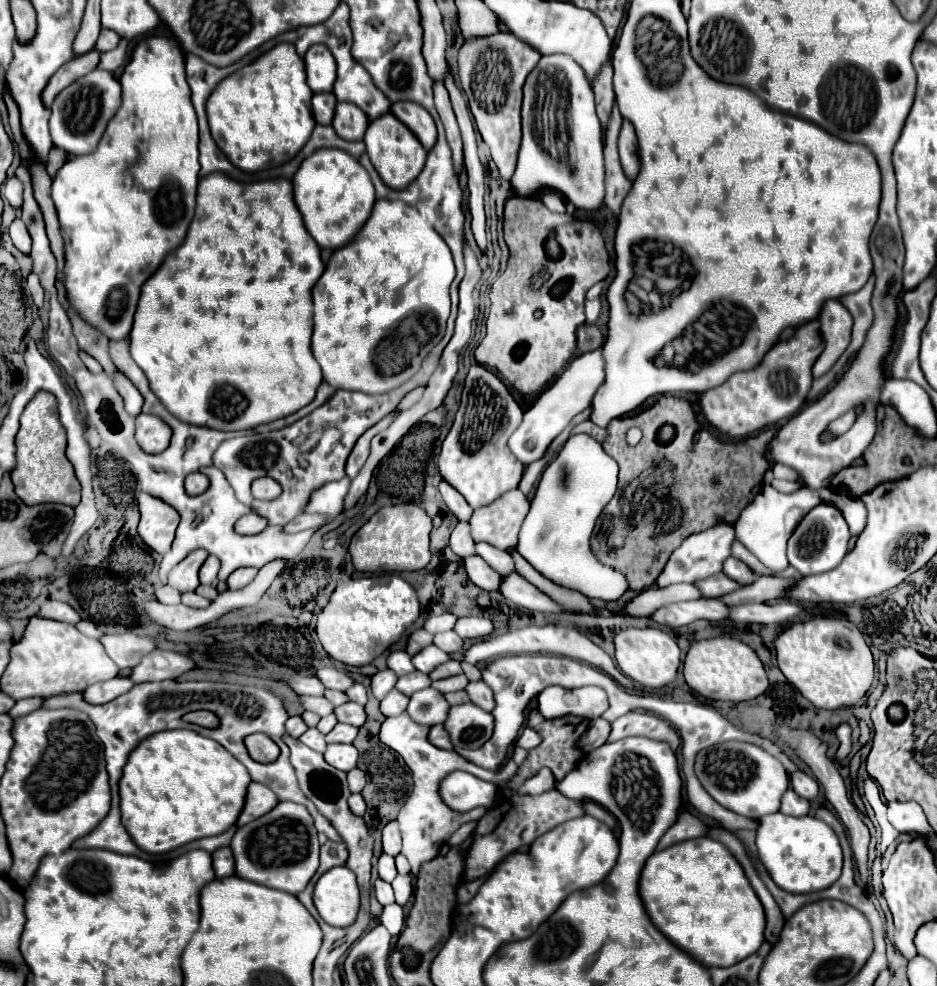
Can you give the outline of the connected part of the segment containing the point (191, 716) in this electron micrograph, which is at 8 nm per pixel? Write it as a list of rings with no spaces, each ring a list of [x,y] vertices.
[[[198,710],[198,712],[188,712],[182,720],[198,724],[198,726],[206,726],[206,728],[216,728],[218,726],[218,716],[214,712],[208,710]]]

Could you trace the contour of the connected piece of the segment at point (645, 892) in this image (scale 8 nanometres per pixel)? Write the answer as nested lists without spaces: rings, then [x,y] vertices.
[[[708,836],[684,840],[662,852],[654,852],[642,870],[640,896],[654,926],[662,934],[666,934],[666,938],[672,940],[680,950],[684,950],[688,956],[692,956],[706,968],[724,968],[736,964],[738,960],[744,960],[746,956],[754,954],[764,942],[766,918],[756,892],[752,890],[742,866],[730,854],[730,850],[722,842],[712,840]]]

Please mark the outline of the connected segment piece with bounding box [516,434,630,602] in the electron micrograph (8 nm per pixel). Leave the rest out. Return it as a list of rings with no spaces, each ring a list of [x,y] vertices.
[[[570,436],[556,460],[542,472],[530,510],[518,534],[516,550],[542,576],[558,586],[578,590],[592,600],[618,600],[628,592],[628,580],[620,572],[600,564],[590,552],[590,534],[602,508],[612,500],[618,482],[618,464],[610,456],[590,456],[590,436]]]

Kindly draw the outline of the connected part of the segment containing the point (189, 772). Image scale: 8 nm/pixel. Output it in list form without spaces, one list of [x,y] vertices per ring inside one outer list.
[[[189,729],[158,732],[130,754],[120,780],[122,824],[150,854],[170,852],[192,840],[218,836],[236,824],[250,774],[222,744]]]

